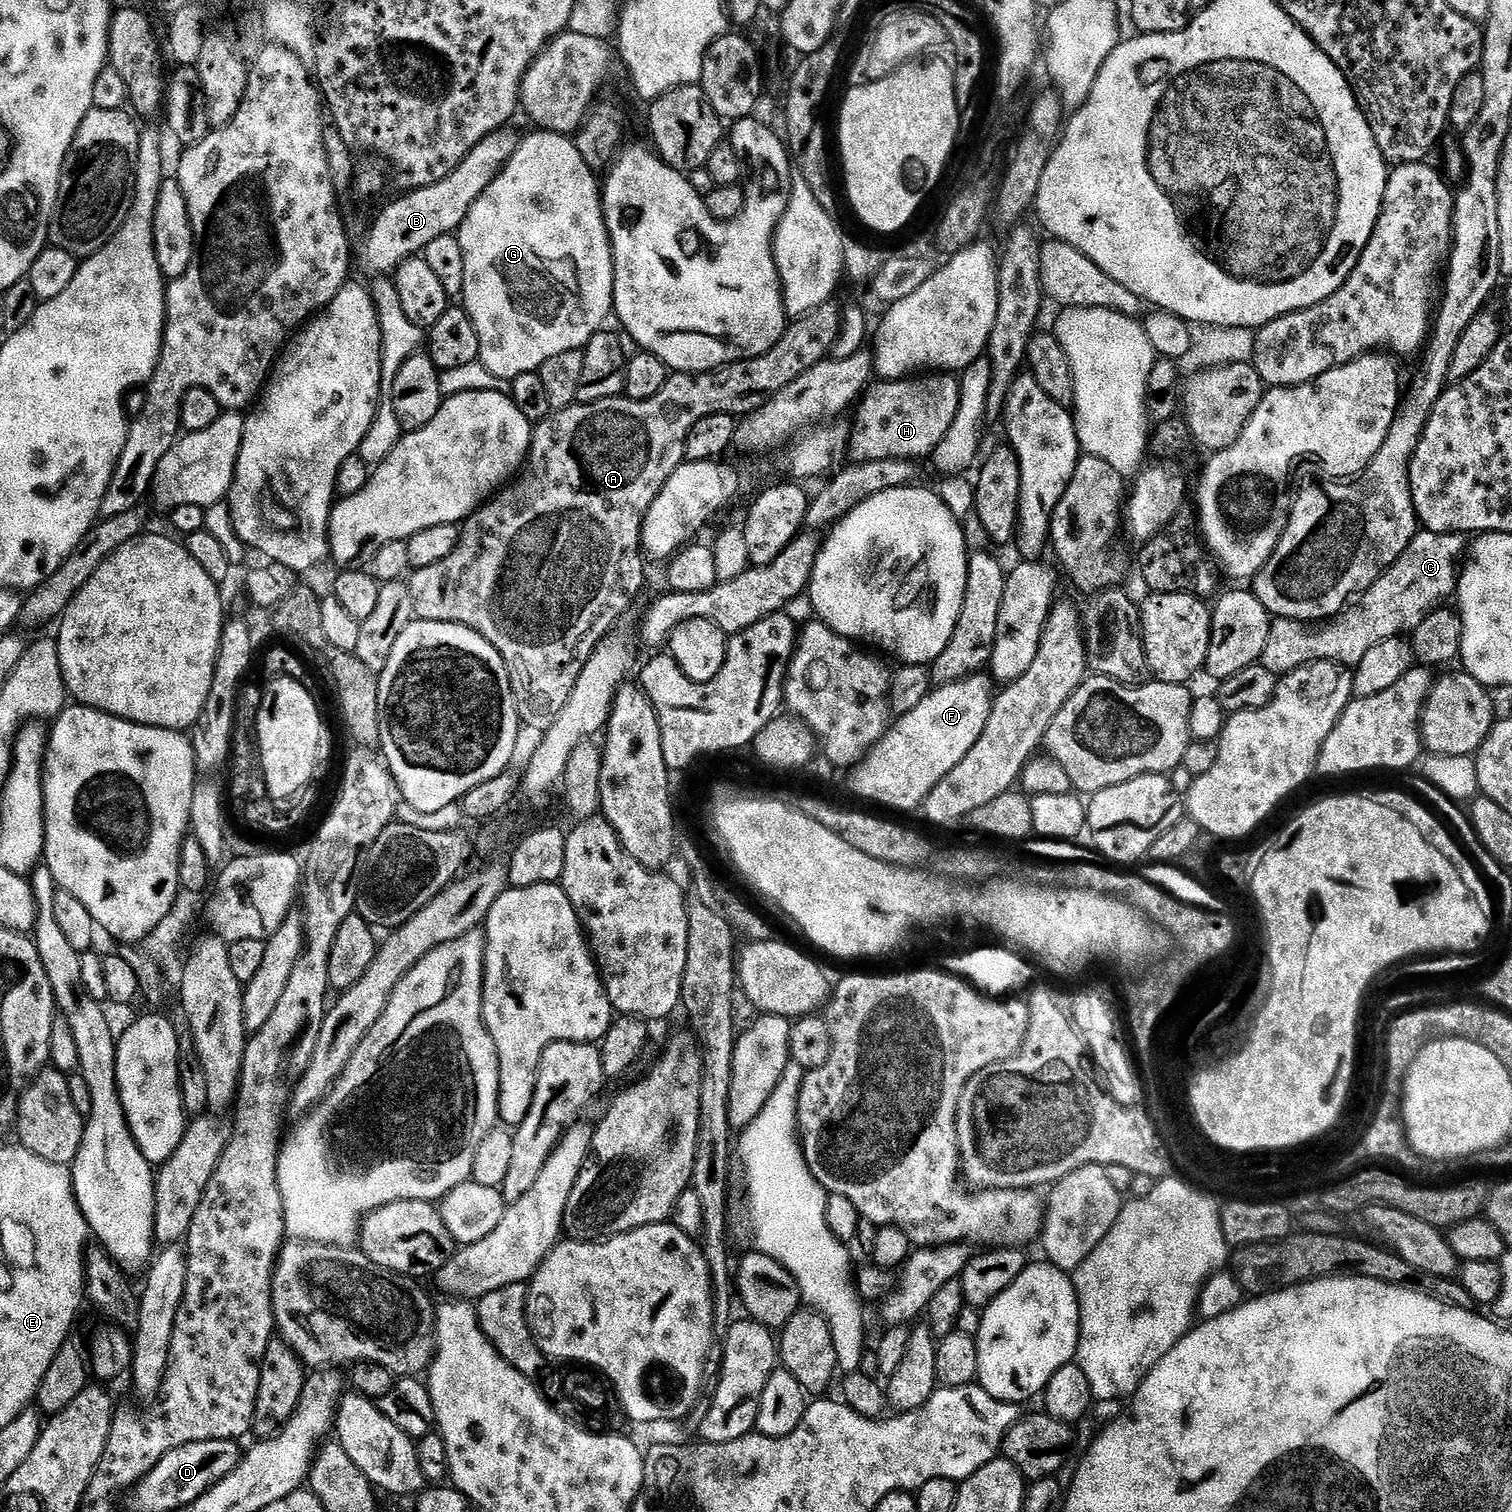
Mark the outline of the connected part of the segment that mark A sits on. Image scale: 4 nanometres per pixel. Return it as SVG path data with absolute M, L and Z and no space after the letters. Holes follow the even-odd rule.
M836 302L818 306L812 312L793 319L785 327L779 342L766 354L752 356L748 360L739 360L733 364L725 364L715 372L703 374L677 372L669 375L666 386L662 386L662 390L658 394L654 394L654 398L629 400L627 396L621 394L599 400L593 404L577 402L571 404L569 408L562 408L548 414L552 416L546 417L541 424L535 425L532 433L532 451L528 453L526 467L515 477L514 483L516 485L513 488L505 487L503 490L497 491L491 499L481 504L477 511L463 521L460 528L460 539L457 540L456 548L449 556L425 568L415 569L411 573L412 601L416 603L416 616L419 619L466 626L470 630L482 634L486 638L486 642L490 642L494 646L494 650L498 650L498 654L504 658L520 722L527 731L529 728L532 732L543 734L550 730L550 726L554 726L558 714L562 714L562 706L566 706L566 702L570 702L574 682L578 682L578 674L582 674L584 663L590 659L592 651L611 633L608 631L615 626L616 619L627 614L628 607L635 602L636 595L643 590L646 561L640 552L642 522L646 518L654 498L658 498L662 486L666 486L670 474L674 474L674 470L678 470L678 466L685 463L684 451L686 450L686 442L690 438L690 430L694 430L694 426L698 426L698 422L702 422L702 418L710 418L714 414L743 418L749 416L751 412L757 412L767 400L771 400L786 386L790 386L790 382L794 382L794 378L802 378L802 374L806 374L806 370L818 366L818 362L829 359L832 348L839 338L841 313L842 308L836 305ZM472 584L488 584L488 592L484 592L484 596L488 596L488 600L480 600L480 604L468 604L468 600L472 600Z

